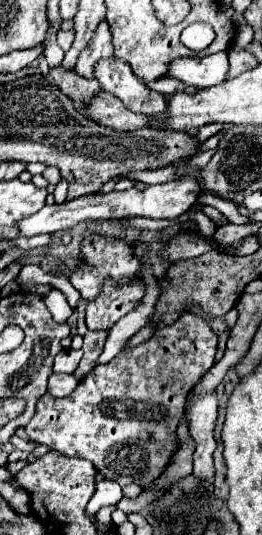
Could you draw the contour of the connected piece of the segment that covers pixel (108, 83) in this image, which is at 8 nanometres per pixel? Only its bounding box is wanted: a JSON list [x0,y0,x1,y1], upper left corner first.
[93,58,167,116]

